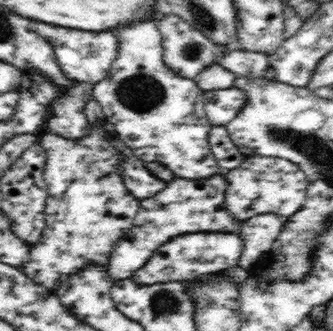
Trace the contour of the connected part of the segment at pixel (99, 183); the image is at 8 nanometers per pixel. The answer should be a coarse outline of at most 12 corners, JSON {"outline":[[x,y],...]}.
{"outline":[[44,130],[45,227],[17,269],[58,290],[109,266],[140,202],[115,130]]}

